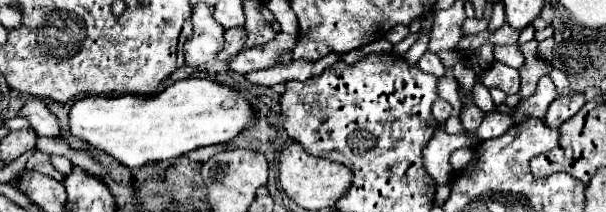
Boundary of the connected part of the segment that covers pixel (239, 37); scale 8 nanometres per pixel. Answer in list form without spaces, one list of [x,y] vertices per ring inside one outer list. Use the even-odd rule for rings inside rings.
[[[245,27],[227,29],[227,31],[225,31],[225,47],[223,47],[223,51],[217,55],[217,59],[219,59],[219,61],[229,61],[231,57],[235,57],[235,55],[245,47],[245,41],[247,41],[247,31],[245,31]]]

